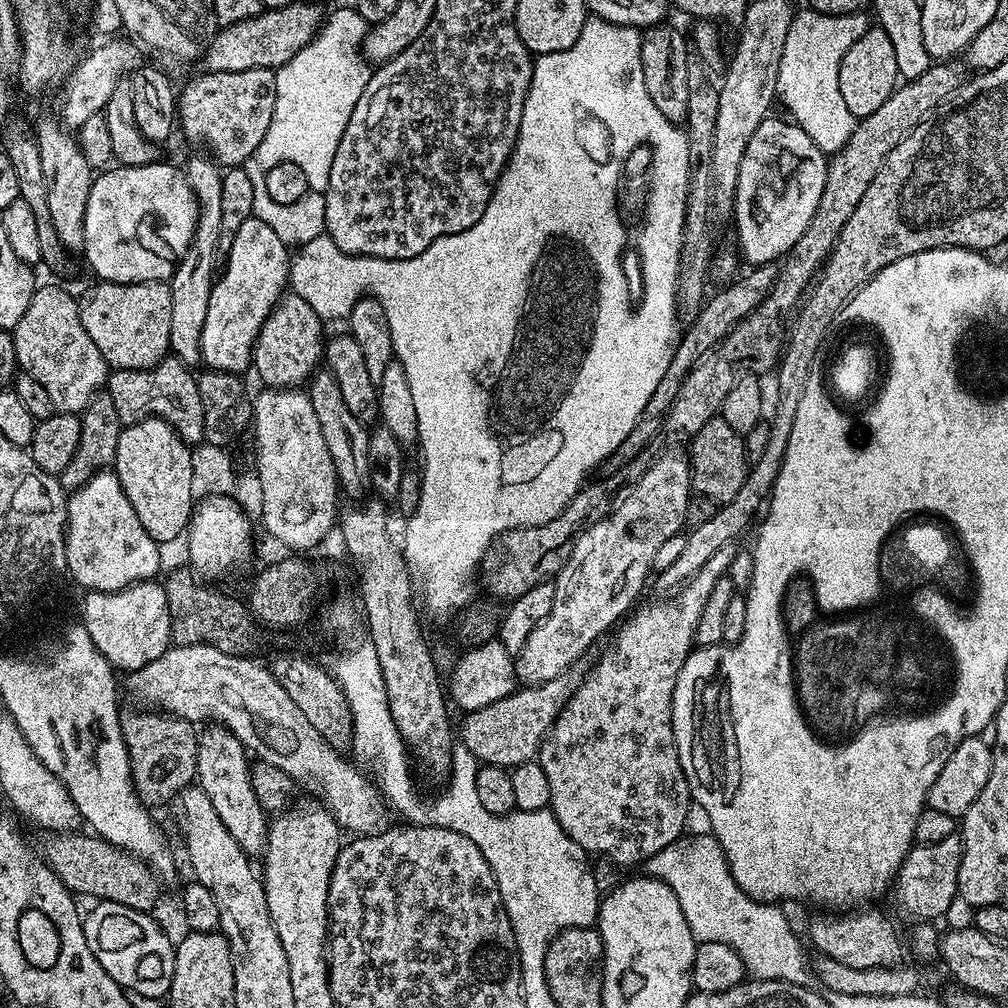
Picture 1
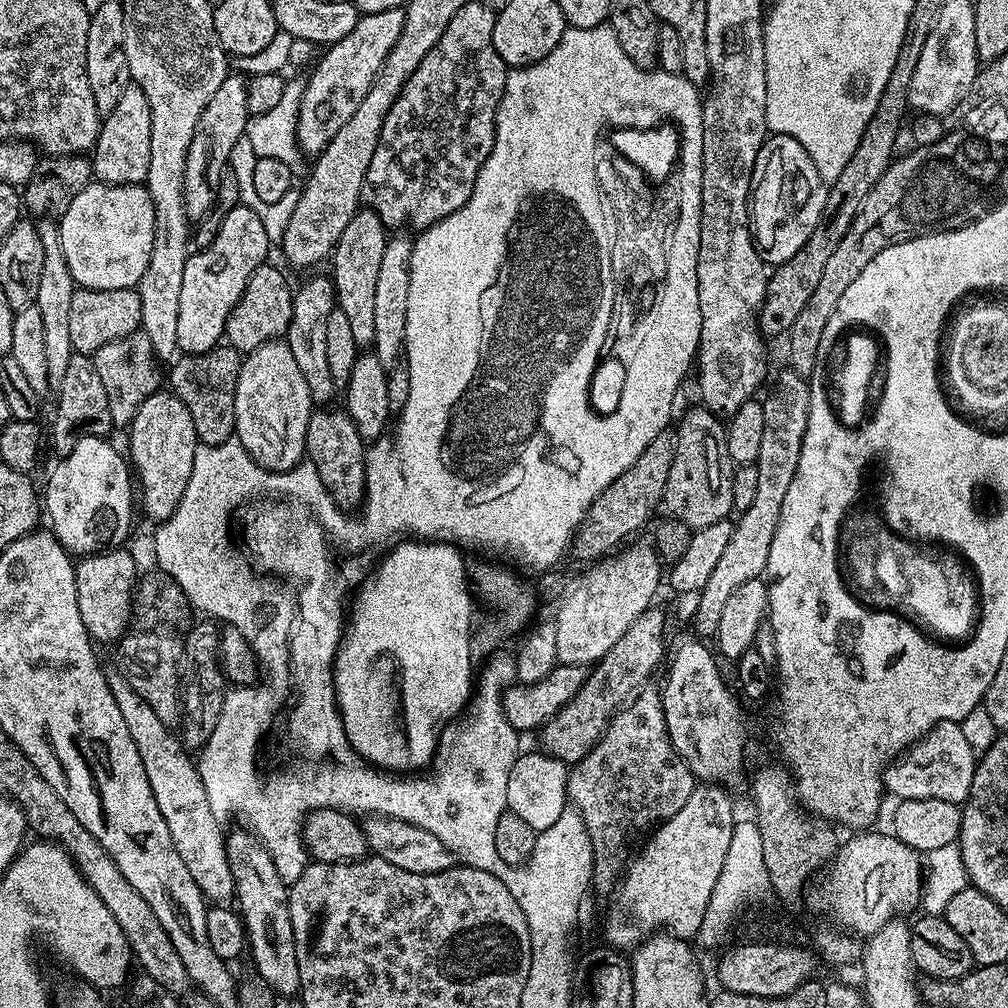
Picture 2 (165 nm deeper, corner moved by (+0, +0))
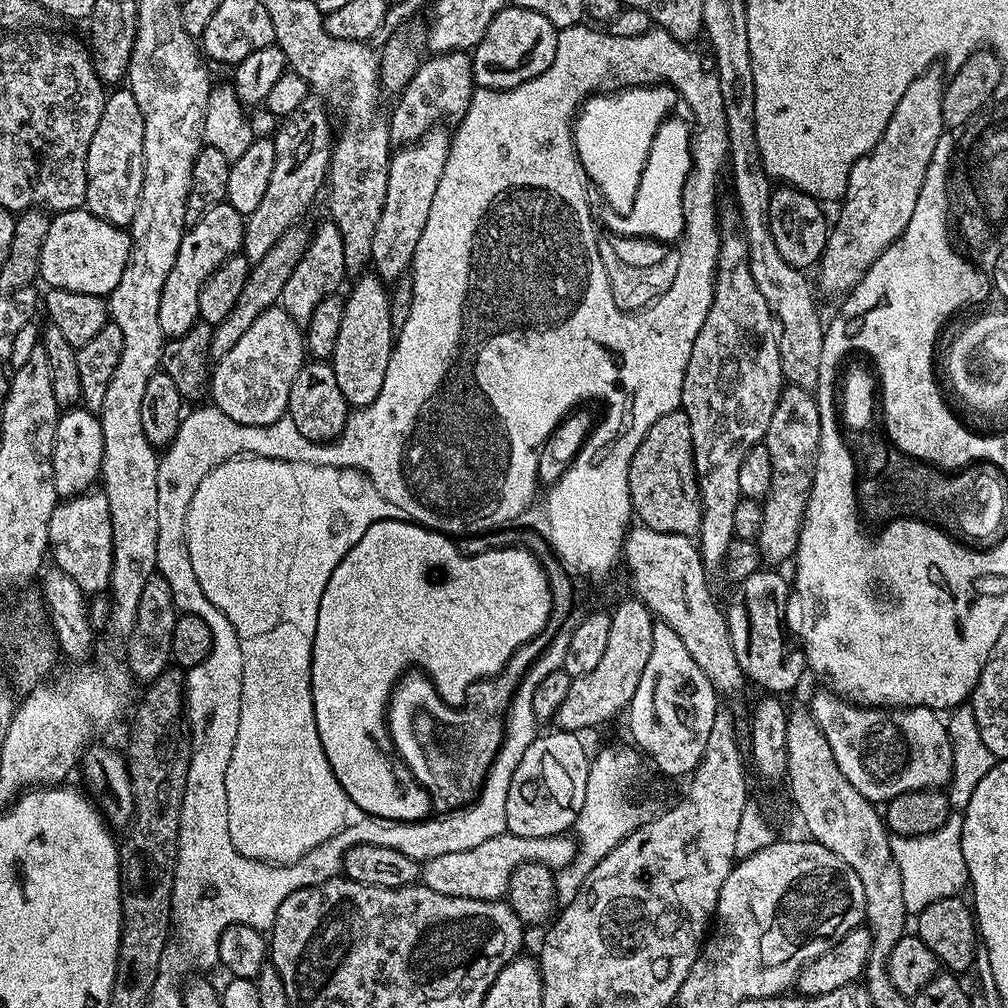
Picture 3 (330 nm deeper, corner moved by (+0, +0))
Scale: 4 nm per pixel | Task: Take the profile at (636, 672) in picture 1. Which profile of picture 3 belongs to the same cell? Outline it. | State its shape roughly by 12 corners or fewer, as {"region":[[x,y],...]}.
{"region":[[788,384],[762,443],[761,561],[796,554],[820,441],[815,395]]}

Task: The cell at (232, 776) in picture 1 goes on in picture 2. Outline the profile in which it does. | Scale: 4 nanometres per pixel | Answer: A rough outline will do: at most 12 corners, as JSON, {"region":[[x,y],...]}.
{"region":[[251,831],[226,854],[255,975],[300,990],[289,885]]}

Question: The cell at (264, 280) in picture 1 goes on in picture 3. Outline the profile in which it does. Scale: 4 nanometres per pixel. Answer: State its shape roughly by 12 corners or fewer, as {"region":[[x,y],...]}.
{"region":[[225,202],[185,231],[162,286],[165,338],[200,320],[202,286],[241,251],[245,217]]}

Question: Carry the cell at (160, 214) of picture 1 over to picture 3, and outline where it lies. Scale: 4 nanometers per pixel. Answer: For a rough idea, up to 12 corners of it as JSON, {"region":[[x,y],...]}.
{"region":[[87,207],[52,216],[39,279],[108,298],[131,235]]}

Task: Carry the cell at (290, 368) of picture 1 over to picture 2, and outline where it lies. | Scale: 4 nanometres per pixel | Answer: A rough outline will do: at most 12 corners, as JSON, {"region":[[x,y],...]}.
{"region":[[272,265],[250,274],[226,322],[247,354],[290,326],[293,285]]}

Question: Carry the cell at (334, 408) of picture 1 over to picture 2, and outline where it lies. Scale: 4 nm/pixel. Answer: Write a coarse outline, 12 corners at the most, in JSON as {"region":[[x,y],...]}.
{"region":[[327,275],[292,298],[286,343],[312,395],[338,392],[326,359],[326,322],[336,307]]}

